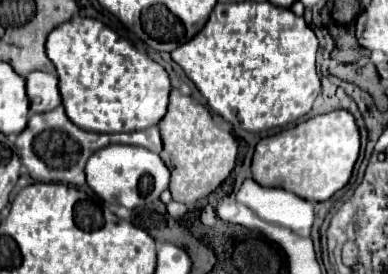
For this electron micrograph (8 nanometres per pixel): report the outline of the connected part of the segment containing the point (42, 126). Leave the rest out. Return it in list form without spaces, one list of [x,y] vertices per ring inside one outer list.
[[[58,105],[54,111],[48,113],[34,113],[28,119],[28,127],[18,135],[16,147],[20,153],[20,159],[24,167],[28,169],[30,177],[34,181],[42,183],[64,183],[64,185],[74,185],[74,187],[84,187],[84,165],[88,157],[98,151],[104,145],[110,143],[136,143],[142,147],[148,147],[150,151],[160,153],[162,151],[162,139],[158,127],[148,127],[144,131],[134,131],[134,133],[120,133],[120,135],[102,135],[102,133],[90,133],[80,127],[76,127],[64,113],[64,107]]]

